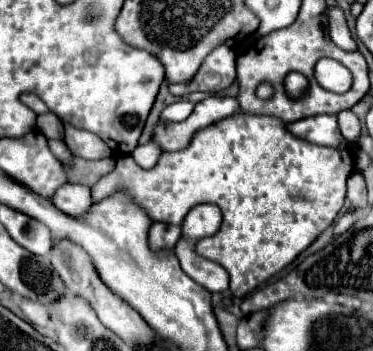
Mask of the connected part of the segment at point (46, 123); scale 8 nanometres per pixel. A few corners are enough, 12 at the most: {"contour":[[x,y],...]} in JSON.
{"contour":[[40,114],[38,130],[52,140],[64,140],[64,124],[54,114]]}

